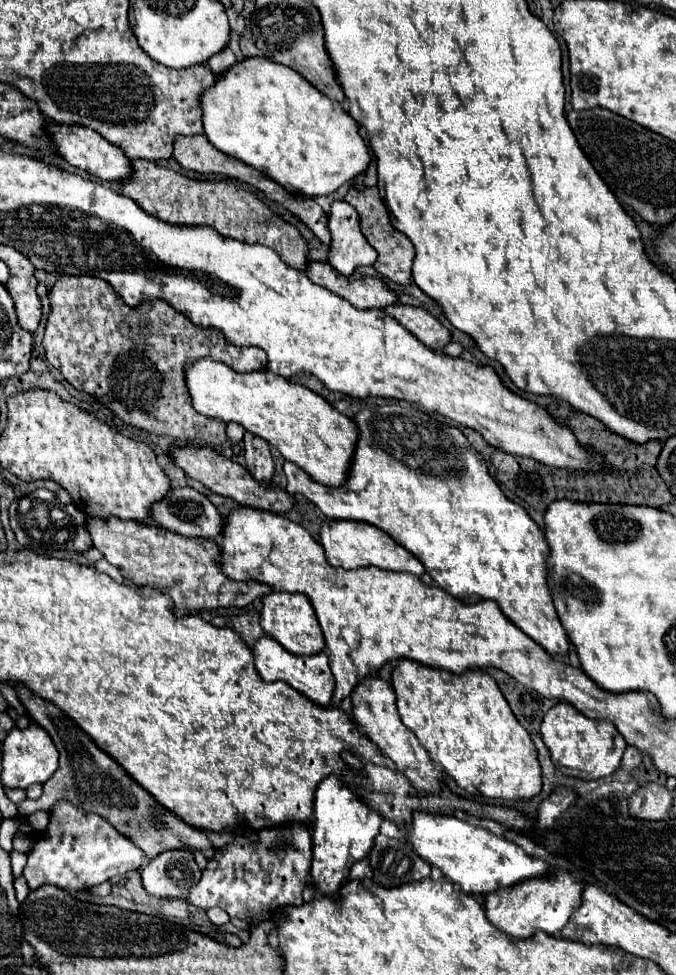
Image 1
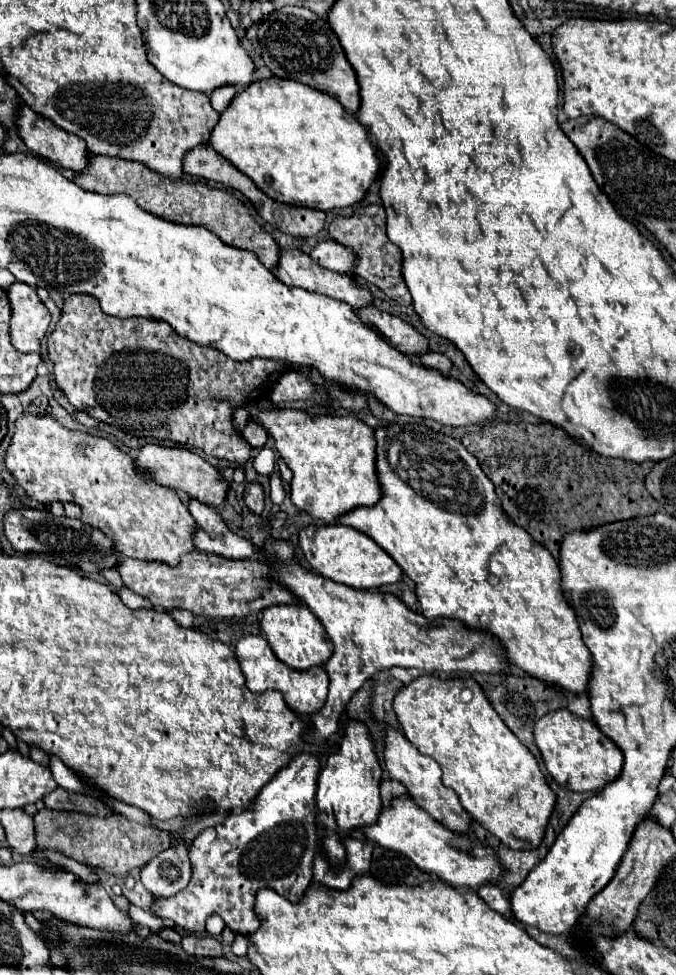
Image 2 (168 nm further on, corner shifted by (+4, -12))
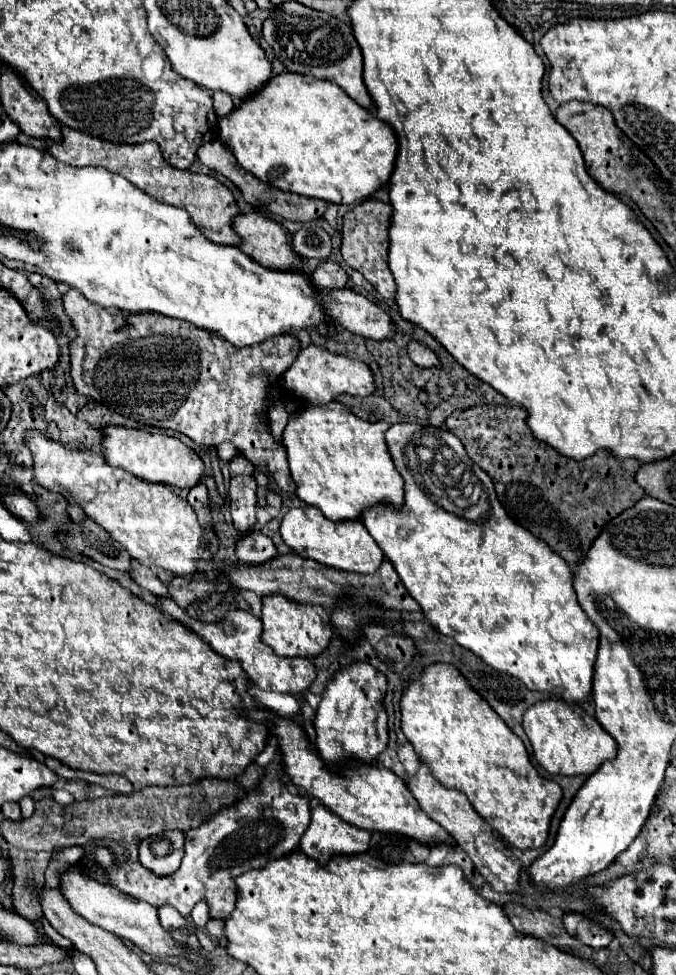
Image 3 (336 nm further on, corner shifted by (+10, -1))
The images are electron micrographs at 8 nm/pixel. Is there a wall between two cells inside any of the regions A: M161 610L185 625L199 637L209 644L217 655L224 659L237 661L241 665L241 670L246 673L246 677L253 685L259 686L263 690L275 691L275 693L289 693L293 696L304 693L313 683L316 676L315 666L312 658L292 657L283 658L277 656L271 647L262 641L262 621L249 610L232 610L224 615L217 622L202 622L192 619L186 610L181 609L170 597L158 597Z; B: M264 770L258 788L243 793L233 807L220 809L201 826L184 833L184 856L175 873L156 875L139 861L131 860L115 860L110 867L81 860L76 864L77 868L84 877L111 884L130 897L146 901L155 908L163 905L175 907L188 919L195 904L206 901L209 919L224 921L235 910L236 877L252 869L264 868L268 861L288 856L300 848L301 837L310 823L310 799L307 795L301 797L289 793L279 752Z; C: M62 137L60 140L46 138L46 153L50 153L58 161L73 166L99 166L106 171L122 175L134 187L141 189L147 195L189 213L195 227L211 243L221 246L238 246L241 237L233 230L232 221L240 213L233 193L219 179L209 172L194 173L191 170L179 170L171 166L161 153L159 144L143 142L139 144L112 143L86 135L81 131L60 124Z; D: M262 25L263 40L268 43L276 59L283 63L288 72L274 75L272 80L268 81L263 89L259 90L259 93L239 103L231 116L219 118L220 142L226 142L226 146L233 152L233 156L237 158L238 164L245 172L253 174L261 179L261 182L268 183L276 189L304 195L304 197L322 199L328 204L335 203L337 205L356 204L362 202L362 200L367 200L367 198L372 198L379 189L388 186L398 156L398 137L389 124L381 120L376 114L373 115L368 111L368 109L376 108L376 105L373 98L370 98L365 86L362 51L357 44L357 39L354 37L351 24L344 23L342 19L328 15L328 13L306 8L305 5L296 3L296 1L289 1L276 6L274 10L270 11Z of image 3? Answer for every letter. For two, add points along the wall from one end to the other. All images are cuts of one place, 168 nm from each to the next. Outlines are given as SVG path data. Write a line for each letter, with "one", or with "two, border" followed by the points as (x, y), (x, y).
A: one
B: one
C: one
D: two, border (288, 72), (298, 72), (338, 84), (354, 100), (367, 109)

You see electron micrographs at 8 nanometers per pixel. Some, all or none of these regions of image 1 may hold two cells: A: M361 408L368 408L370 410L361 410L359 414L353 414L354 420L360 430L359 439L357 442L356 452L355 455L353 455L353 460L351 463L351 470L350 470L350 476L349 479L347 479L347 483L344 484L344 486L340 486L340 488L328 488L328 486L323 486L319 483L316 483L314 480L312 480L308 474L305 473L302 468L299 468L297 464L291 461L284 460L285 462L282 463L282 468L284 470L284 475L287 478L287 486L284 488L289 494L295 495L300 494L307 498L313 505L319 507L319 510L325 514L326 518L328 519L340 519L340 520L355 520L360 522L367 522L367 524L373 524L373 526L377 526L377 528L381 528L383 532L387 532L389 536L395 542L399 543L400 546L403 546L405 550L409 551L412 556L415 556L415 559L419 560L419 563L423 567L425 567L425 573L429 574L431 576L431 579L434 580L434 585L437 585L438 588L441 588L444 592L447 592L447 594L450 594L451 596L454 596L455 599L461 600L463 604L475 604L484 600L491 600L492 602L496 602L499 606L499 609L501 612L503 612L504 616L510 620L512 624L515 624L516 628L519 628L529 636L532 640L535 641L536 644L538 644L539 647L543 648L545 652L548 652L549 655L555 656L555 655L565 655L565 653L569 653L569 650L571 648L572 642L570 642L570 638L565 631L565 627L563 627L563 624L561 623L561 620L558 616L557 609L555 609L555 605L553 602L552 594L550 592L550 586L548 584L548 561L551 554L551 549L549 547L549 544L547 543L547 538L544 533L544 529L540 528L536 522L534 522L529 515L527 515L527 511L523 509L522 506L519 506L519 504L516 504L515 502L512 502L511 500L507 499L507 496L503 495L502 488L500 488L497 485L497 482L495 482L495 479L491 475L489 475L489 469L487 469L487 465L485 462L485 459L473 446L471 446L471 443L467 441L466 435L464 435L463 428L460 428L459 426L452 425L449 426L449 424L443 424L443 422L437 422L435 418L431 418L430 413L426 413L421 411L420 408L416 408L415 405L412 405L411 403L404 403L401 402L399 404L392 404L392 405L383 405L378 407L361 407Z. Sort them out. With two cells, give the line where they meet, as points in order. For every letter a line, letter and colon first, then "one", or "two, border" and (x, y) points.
A: one

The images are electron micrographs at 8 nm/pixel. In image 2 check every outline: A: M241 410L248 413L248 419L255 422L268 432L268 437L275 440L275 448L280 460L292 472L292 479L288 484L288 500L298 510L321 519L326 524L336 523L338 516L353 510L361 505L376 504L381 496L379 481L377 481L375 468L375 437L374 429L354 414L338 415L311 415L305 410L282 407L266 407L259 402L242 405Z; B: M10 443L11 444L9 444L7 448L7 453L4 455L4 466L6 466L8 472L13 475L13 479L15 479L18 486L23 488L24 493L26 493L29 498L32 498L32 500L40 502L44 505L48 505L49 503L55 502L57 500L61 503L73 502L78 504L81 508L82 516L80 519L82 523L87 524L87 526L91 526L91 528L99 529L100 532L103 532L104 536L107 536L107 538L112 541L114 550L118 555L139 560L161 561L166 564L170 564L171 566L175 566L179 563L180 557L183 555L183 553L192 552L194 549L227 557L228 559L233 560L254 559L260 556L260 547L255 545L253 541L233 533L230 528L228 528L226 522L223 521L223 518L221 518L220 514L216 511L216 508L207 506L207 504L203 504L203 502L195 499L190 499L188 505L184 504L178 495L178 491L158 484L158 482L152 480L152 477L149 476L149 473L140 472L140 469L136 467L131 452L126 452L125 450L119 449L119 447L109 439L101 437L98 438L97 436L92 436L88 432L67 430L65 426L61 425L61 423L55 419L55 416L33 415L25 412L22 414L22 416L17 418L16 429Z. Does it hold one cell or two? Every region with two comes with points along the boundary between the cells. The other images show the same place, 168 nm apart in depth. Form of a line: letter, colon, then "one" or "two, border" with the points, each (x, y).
A: one
B: two, border (187, 505), (188, 512), (194, 522), (191, 531), (191, 540), (194, 548)

